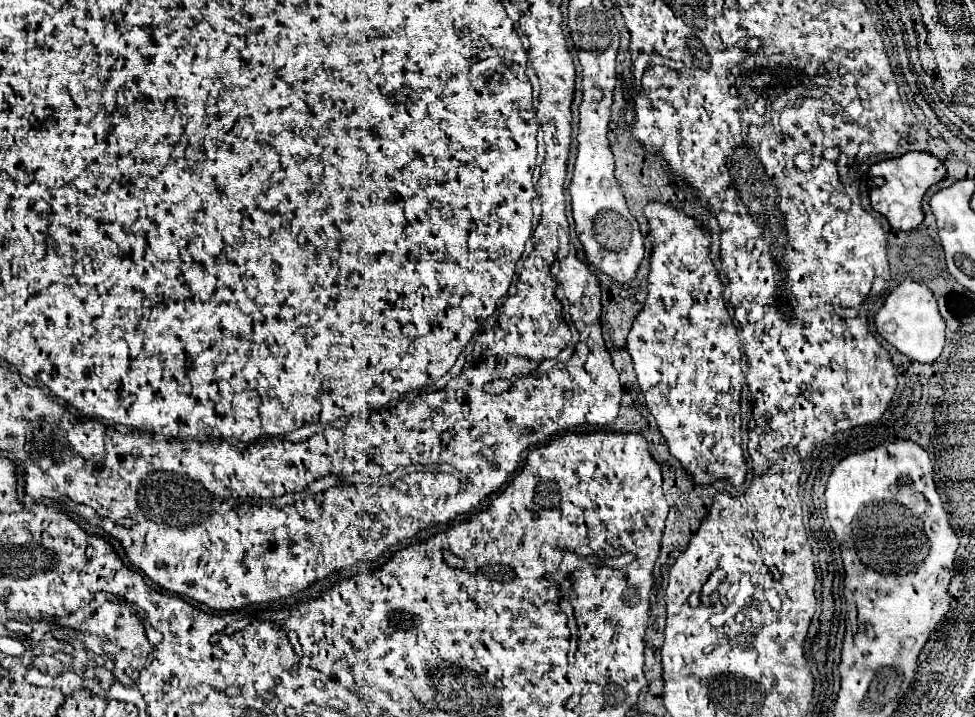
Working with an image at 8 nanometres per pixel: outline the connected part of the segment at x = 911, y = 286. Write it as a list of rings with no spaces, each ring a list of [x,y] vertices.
[[[902,282],[884,300],[882,308],[874,316],[876,332],[892,344],[900,354],[916,362],[934,362],[944,348],[944,320],[938,312],[936,298],[924,284]]]

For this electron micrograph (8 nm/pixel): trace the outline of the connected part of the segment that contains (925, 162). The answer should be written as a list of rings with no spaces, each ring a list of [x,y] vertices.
[[[906,152],[898,158],[882,160],[868,170],[868,192],[870,192],[870,206],[878,214],[882,214],[892,230],[912,230],[916,228],[924,214],[922,214],[922,196],[932,184],[938,184],[946,176],[944,164],[928,152]]]

